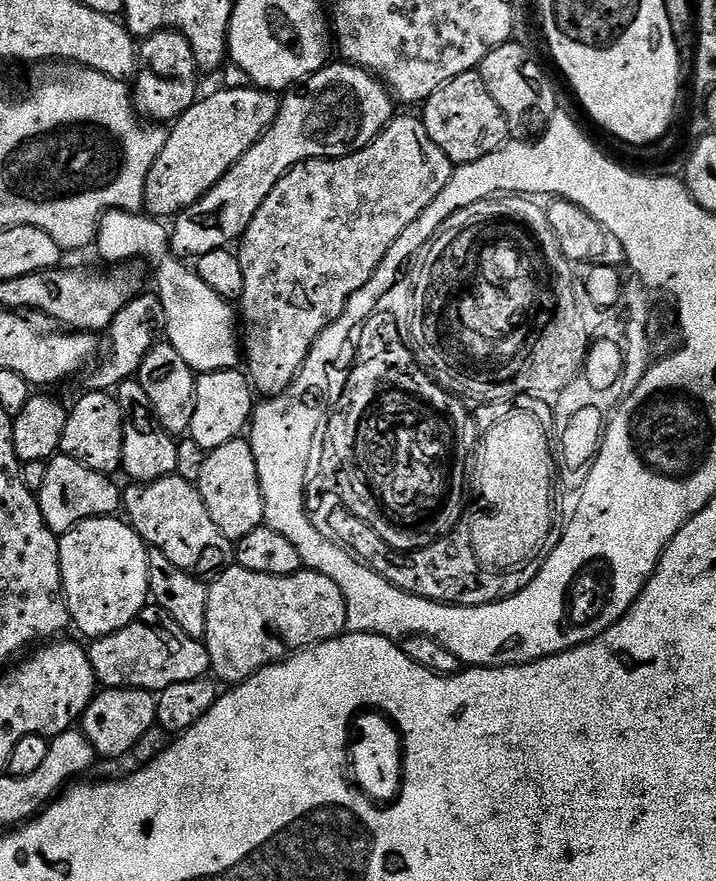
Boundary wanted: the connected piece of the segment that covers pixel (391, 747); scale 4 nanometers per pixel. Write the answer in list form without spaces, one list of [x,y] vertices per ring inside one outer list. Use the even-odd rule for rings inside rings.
[[[356,704],[356,708],[348,712],[348,720],[344,720],[344,764],[340,764],[340,772],[344,772],[348,792],[356,792],[372,812],[392,812],[392,808],[400,808],[404,788],[408,788],[408,732],[404,732],[404,724],[400,724],[384,704]]]

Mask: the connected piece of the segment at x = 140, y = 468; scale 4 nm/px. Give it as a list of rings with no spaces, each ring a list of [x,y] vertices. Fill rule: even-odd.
[[[133,378],[121,384],[114,392],[118,406],[122,410],[122,472],[128,475],[129,481],[138,484],[153,484],[155,480],[161,480],[175,473],[178,466],[178,440],[160,425],[158,418],[152,409],[150,398],[146,390],[142,390],[139,379]]]

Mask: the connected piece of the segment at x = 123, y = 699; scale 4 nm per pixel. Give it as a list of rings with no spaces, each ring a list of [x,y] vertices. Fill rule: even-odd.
[[[104,688],[97,691],[88,703],[88,708],[84,711],[82,717],[84,737],[90,742],[90,746],[94,746],[97,757],[104,759],[105,756],[108,760],[116,760],[119,756],[127,757],[138,742],[138,738],[142,738],[142,734],[146,734],[146,730],[155,727],[157,727],[156,696],[146,690],[138,690],[137,688]]]

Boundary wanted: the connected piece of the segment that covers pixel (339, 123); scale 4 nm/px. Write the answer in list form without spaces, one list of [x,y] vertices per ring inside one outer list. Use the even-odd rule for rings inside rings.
[[[347,62],[339,63],[329,63],[325,68],[308,77],[303,84],[293,87],[281,99],[276,120],[265,130],[263,138],[254,146],[250,146],[246,154],[242,154],[242,158],[225,174],[222,182],[218,182],[218,186],[214,186],[201,200],[194,202],[194,206],[190,206],[175,217],[170,228],[170,235],[172,250],[177,256],[199,258],[214,250],[235,245],[250,226],[262,202],[266,202],[270,190],[278,186],[278,182],[288,173],[289,168],[304,164],[308,160],[337,160],[343,156],[361,152],[383,132],[394,116],[394,111],[392,112],[394,100],[388,89],[364,68],[358,68]]]

